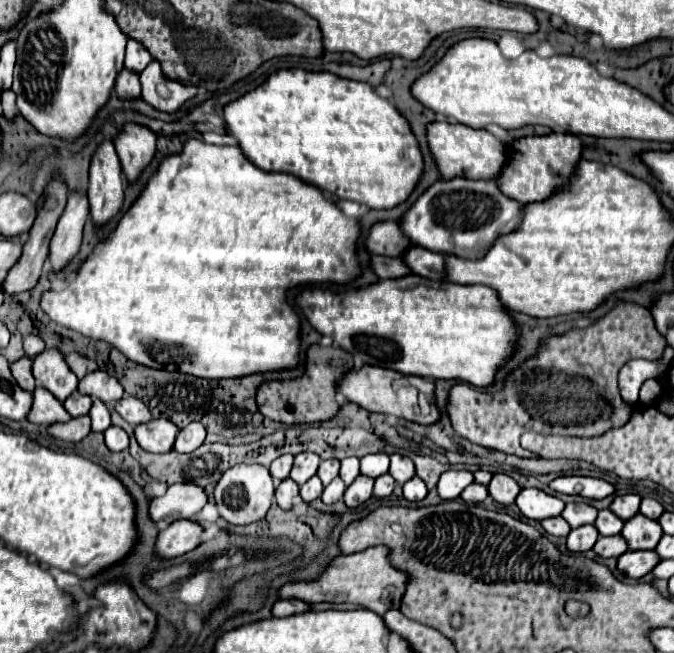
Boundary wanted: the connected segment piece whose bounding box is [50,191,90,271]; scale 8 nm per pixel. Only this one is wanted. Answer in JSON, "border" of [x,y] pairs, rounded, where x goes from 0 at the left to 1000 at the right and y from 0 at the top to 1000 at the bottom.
{"border":[[[104,292],[95,329],[86,338],[83,357],[74,372],[74,403],[80,415],[89,415],[113,387],[122,372],[122,348],[134,326],[131,302],[122,292]]]}

